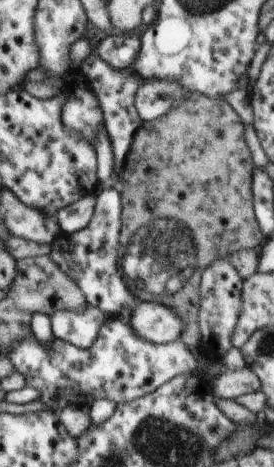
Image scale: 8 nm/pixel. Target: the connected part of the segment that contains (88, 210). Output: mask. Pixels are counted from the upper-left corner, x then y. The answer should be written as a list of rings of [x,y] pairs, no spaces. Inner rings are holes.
[[[88,194],[73,202],[73,204],[61,208],[57,212],[57,220],[61,231],[65,234],[73,234],[85,229],[93,217],[95,200],[95,194]]]

